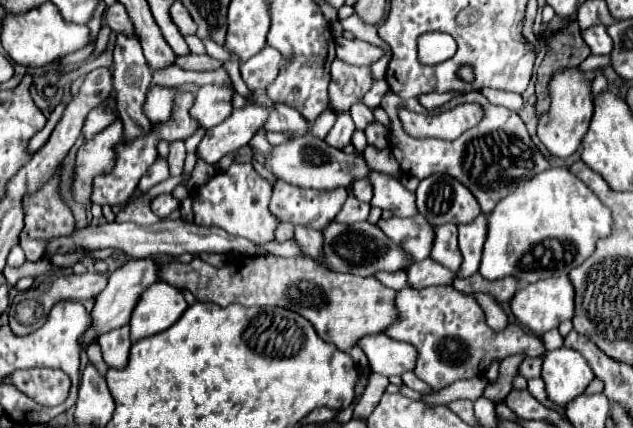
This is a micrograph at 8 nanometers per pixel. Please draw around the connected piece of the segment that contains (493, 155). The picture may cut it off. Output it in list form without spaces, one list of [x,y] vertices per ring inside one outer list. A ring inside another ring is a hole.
[[[388,92],[388,96],[384,98],[382,108],[390,116],[390,124],[392,124],[392,128],[390,128],[390,150],[392,150],[394,158],[400,162],[404,174],[416,176],[418,180],[424,180],[426,176],[436,174],[436,172],[450,174],[452,178],[460,180],[476,196],[476,200],[478,200],[484,214],[488,214],[498,204],[498,200],[508,196],[516,186],[524,184],[526,180],[534,178],[536,174],[540,174],[548,168],[548,162],[544,160],[544,156],[538,152],[538,148],[530,140],[522,118],[516,112],[512,112],[504,106],[490,104],[480,92],[468,92],[464,96],[452,98],[448,104],[444,104],[442,108],[436,108],[436,110],[424,108],[418,102],[418,98],[402,100],[394,92]],[[464,102],[482,104],[486,114],[484,114],[482,122],[476,128],[464,132],[454,142],[436,140],[436,138],[416,140],[416,138],[404,134],[404,130],[400,126],[400,120],[398,120],[398,108],[400,106],[406,106],[406,108],[410,108],[414,112],[420,112],[420,114],[440,114],[440,112],[446,112],[446,110],[458,106],[458,104],[464,104]]]

